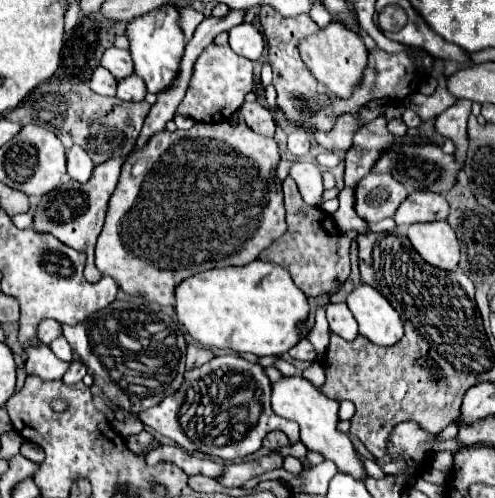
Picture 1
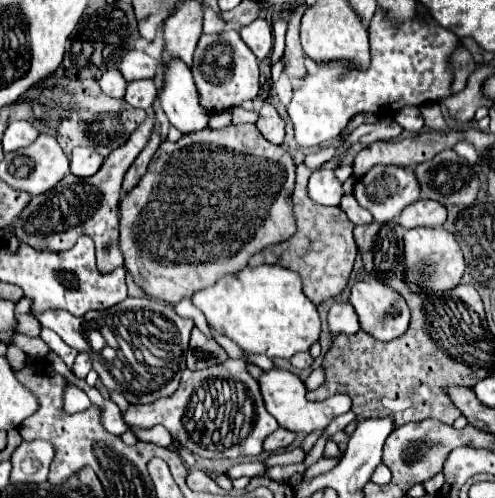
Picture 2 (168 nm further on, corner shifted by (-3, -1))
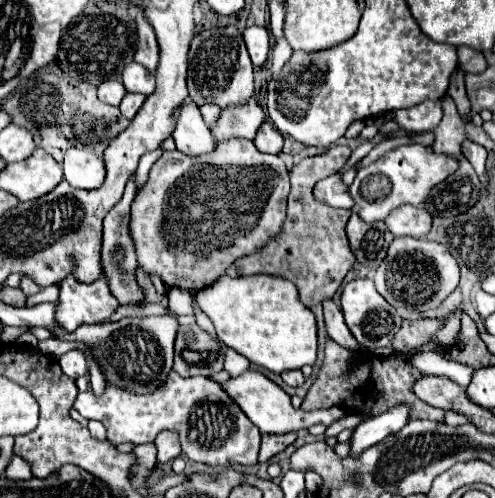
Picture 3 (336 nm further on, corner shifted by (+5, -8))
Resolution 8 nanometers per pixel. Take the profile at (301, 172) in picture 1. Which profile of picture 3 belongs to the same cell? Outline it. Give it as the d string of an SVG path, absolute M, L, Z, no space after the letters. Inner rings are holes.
M338 174L320 180L314 188L314 196L316 196L316 200L320 200L328 206L352 208L352 198L348 194L348 186L342 184L342 178Z

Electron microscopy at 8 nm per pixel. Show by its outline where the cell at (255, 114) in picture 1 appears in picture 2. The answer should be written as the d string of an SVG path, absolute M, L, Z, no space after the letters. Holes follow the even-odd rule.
M264 103L264 107L260 109L260 119L256 127L270 143L280 145L284 141L284 119L278 115L278 111L270 103Z

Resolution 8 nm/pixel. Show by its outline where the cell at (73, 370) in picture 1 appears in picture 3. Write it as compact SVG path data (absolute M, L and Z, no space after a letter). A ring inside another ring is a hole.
M70 350L66 352L64 356L60 356L60 368L66 376L70 376L72 380L80 378L80 376L86 376L88 374L88 364L84 360L84 354L82 352L76 352L76 350Z

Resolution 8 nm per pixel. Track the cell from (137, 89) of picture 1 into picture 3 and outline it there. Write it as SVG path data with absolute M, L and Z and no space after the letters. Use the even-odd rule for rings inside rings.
M126 94L124 96L124 100L120 102L120 110L122 110L122 114L128 118L128 120L132 120L134 116L136 116L136 112L140 110L140 106L144 104L144 100L146 100L146 96L140 96L140 94Z

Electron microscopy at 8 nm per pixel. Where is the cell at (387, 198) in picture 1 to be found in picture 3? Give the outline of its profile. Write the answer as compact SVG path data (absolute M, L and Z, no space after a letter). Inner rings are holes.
M418 144L400 146L382 156L380 160L376 160L374 164L360 168L360 172L356 172L354 184L350 186L350 196L354 200L352 210L362 220L378 222L384 220L398 206L404 204L420 206L426 200L430 188L446 180L454 170L456 170L456 160L448 156L438 156L432 152L432 148L424 148Z

